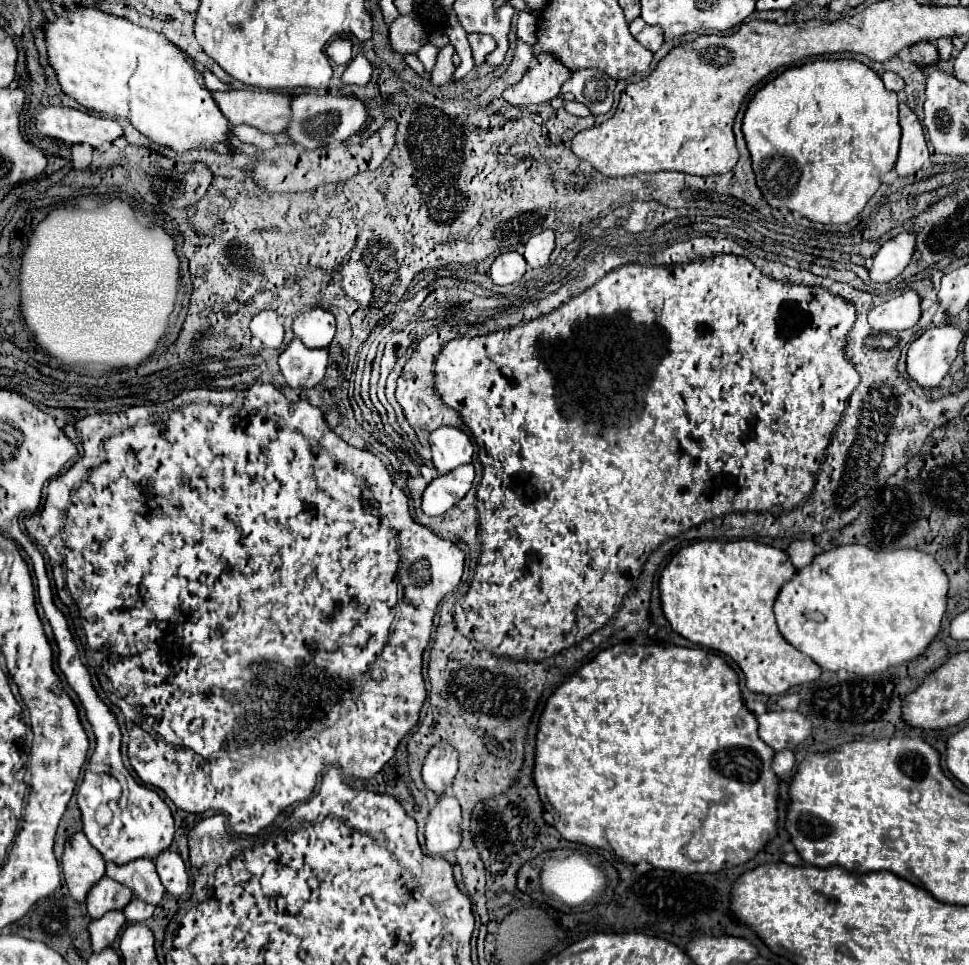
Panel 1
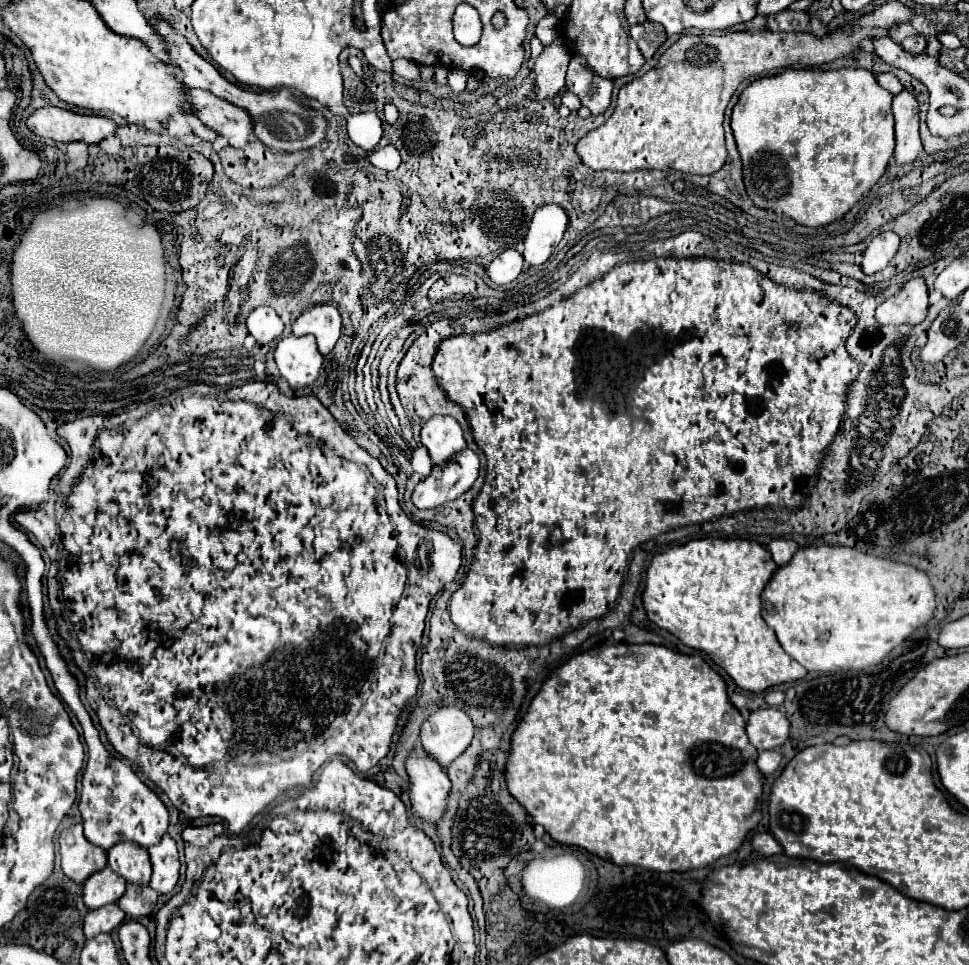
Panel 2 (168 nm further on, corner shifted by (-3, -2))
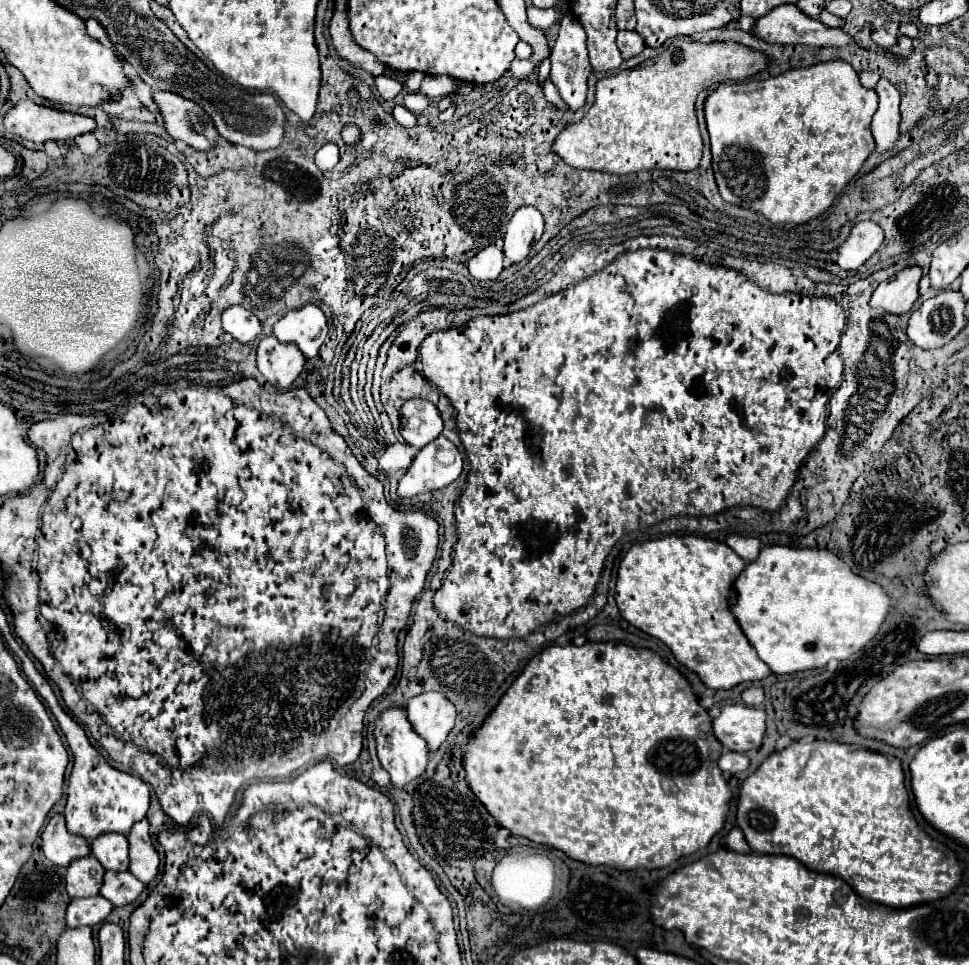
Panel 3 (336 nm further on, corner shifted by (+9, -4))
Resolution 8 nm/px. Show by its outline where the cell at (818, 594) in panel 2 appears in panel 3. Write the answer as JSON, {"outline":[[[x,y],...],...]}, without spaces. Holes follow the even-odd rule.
{"outline":[[[772,545],[772,547],[764,547],[758,555],[756,561],[748,563],[744,573],[736,579],[734,583],[734,597],[730,601],[730,609],[736,615],[744,635],[748,637],[748,641],[752,643],[752,647],[758,651],[760,659],[774,671],[780,675],[786,673],[798,673],[798,671],[808,671],[808,669],[822,669],[828,665],[828,661],[836,659],[836,661],[844,661],[848,659],[852,653],[858,653],[860,649],[864,649],[868,645],[868,641],[872,641],[876,637],[876,633],[880,631],[880,625],[884,623],[886,615],[890,613],[890,597],[886,593],[886,589],[874,581],[866,581],[864,577],[856,577],[852,573],[852,569],[848,569],[848,565],[844,565],[844,561],[840,561],[840,557],[836,557],[832,551],[824,551],[824,549],[798,549],[798,547],[784,547],[784,545]]]}

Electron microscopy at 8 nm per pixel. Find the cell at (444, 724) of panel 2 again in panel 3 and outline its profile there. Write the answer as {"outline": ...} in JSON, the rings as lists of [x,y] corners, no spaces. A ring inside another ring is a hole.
{"outline":[[[428,691],[412,697],[406,705],[406,713],[412,729],[428,743],[430,751],[440,749],[456,723],[454,705],[438,691]]]}

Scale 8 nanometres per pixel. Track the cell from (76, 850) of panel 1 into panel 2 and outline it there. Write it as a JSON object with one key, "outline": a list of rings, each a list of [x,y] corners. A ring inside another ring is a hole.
{"outline":[[[72,825],[64,829],[58,837],[62,871],[76,883],[84,883],[88,875],[106,867],[106,851],[92,845],[84,833],[82,825]]]}

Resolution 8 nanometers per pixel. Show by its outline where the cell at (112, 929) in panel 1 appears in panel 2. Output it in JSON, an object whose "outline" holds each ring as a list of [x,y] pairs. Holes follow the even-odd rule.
{"outline":[[[118,903],[92,909],[84,917],[84,935],[90,939],[92,935],[98,935],[98,933],[110,933],[114,927],[118,927],[124,921],[124,917],[126,913],[118,907]]]}

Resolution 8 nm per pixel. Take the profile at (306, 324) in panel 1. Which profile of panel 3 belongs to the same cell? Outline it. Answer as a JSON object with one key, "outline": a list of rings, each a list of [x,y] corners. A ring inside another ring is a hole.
{"outline":[[[304,305],[302,309],[286,313],[280,321],[274,323],[274,335],[280,343],[294,341],[304,357],[316,357],[320,345],[328,333],[326,315],[318,305]]]}

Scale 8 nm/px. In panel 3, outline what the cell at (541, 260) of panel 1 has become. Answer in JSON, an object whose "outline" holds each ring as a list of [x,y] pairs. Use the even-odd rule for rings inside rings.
{"outline":[[[524,205],[516,209],[504,237],[504,255],[512,263],[524,261],[530,255],[532,243],[538,241],[542,233],[544,233],[544,215],[536,207]]]}

